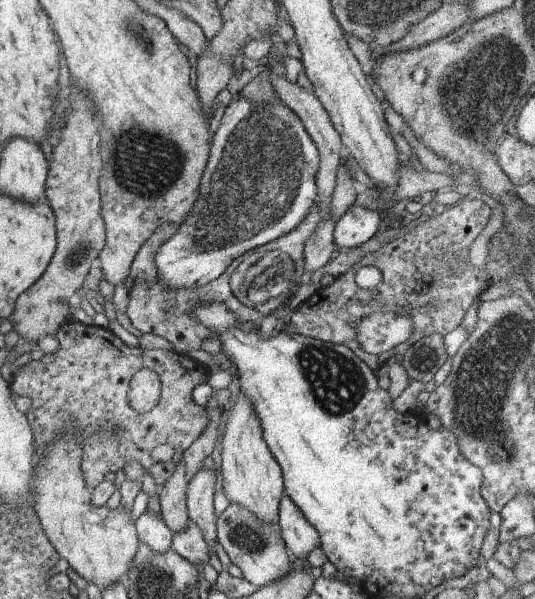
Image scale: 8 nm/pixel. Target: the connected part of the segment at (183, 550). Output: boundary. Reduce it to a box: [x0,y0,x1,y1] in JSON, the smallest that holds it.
[172,519,211,567]

